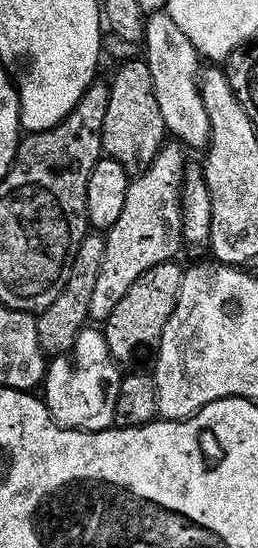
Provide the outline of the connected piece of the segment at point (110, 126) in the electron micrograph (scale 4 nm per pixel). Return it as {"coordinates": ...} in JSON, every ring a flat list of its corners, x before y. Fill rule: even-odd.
{"coordinates":[[140,57,128,59,113,73,108,83,108,104,106,117,102,117,100,150,107,158,118,161,129,177,135,177,146,170,150,161,154,161,165,142,166,128,158,109,158,97,154,97,154,81,147,62]]}

